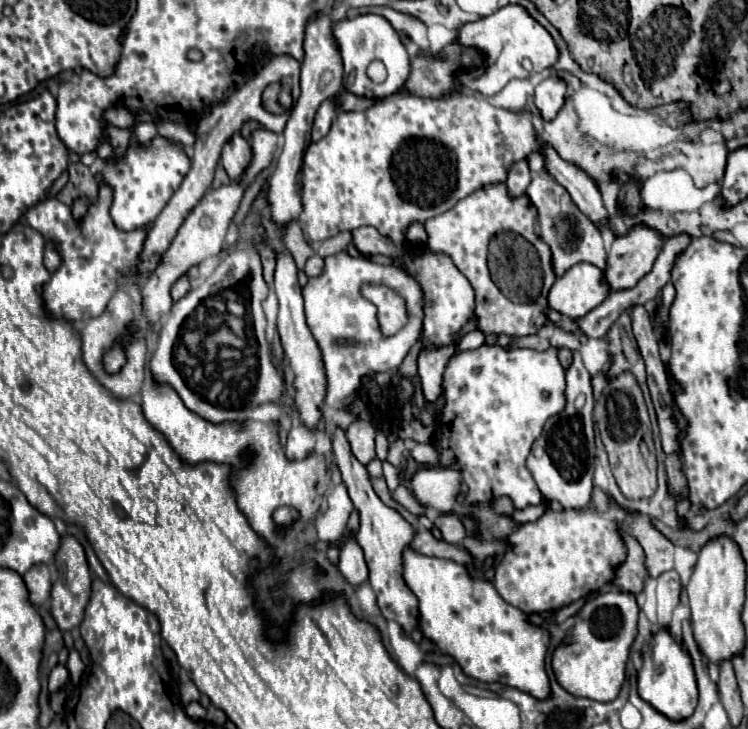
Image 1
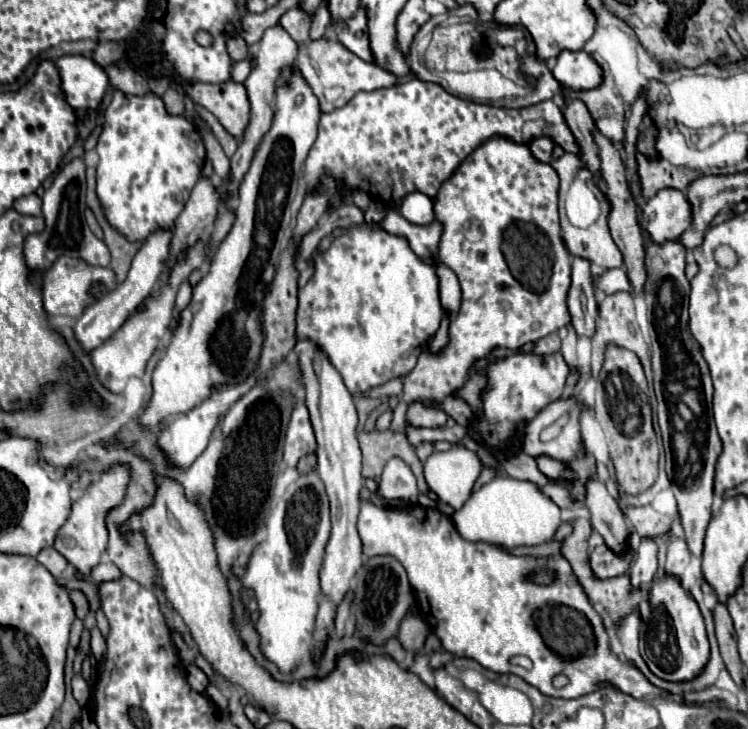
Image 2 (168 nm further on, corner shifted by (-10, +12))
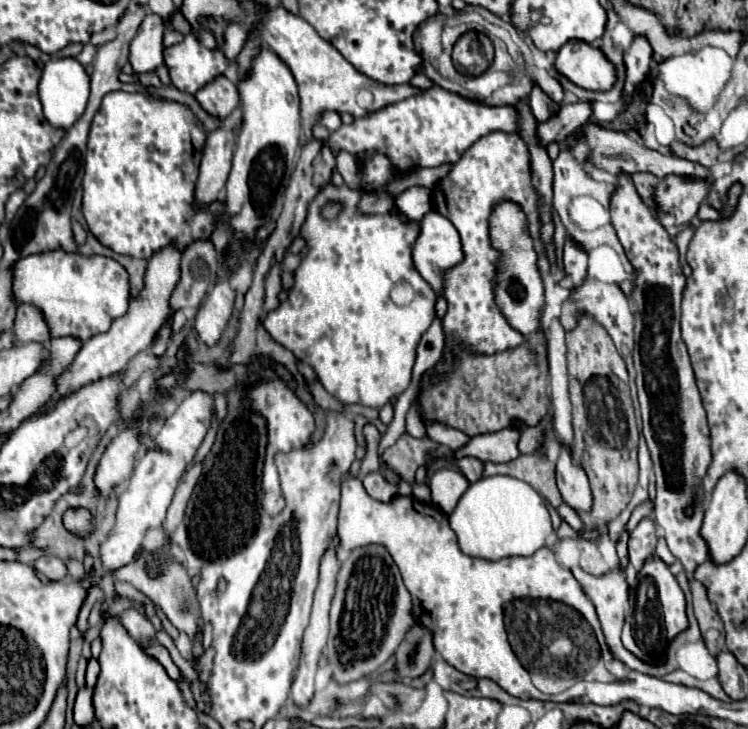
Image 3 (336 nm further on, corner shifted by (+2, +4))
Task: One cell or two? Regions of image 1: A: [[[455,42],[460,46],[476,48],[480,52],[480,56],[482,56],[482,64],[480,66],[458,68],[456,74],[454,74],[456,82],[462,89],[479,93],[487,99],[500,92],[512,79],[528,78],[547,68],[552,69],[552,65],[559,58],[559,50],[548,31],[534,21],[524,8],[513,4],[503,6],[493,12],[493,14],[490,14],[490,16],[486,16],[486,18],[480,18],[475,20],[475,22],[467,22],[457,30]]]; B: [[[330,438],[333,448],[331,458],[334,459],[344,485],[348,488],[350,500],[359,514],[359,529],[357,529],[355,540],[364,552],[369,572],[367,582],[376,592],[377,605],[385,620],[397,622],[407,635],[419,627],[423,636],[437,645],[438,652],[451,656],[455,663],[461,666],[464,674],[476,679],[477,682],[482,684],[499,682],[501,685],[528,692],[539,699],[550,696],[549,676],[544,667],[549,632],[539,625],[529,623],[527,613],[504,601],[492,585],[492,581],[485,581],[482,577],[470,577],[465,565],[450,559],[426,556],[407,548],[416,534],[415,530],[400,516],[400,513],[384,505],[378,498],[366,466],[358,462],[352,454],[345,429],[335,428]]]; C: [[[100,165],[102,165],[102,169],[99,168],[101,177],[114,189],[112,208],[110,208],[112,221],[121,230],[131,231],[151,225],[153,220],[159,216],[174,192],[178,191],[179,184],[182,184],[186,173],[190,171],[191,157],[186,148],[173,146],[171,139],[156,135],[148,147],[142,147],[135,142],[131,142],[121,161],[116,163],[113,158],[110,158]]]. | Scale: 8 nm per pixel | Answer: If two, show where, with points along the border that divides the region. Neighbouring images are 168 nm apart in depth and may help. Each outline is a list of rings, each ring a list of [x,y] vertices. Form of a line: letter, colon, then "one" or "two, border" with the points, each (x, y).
A: one
B: two, border (406, 546), (402, 552), (402, 577), (417, 600), (419, 626)
C: one

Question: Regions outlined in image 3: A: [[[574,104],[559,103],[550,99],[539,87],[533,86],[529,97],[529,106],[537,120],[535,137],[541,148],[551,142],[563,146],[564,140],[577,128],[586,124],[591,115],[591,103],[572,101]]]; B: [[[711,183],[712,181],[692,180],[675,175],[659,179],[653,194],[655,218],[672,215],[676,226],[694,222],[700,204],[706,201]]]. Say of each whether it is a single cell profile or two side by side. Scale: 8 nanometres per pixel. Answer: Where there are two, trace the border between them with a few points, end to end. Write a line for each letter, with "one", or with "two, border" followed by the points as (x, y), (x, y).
A: two, border (562, 103), (552, 117), (537, 123)
B: one

